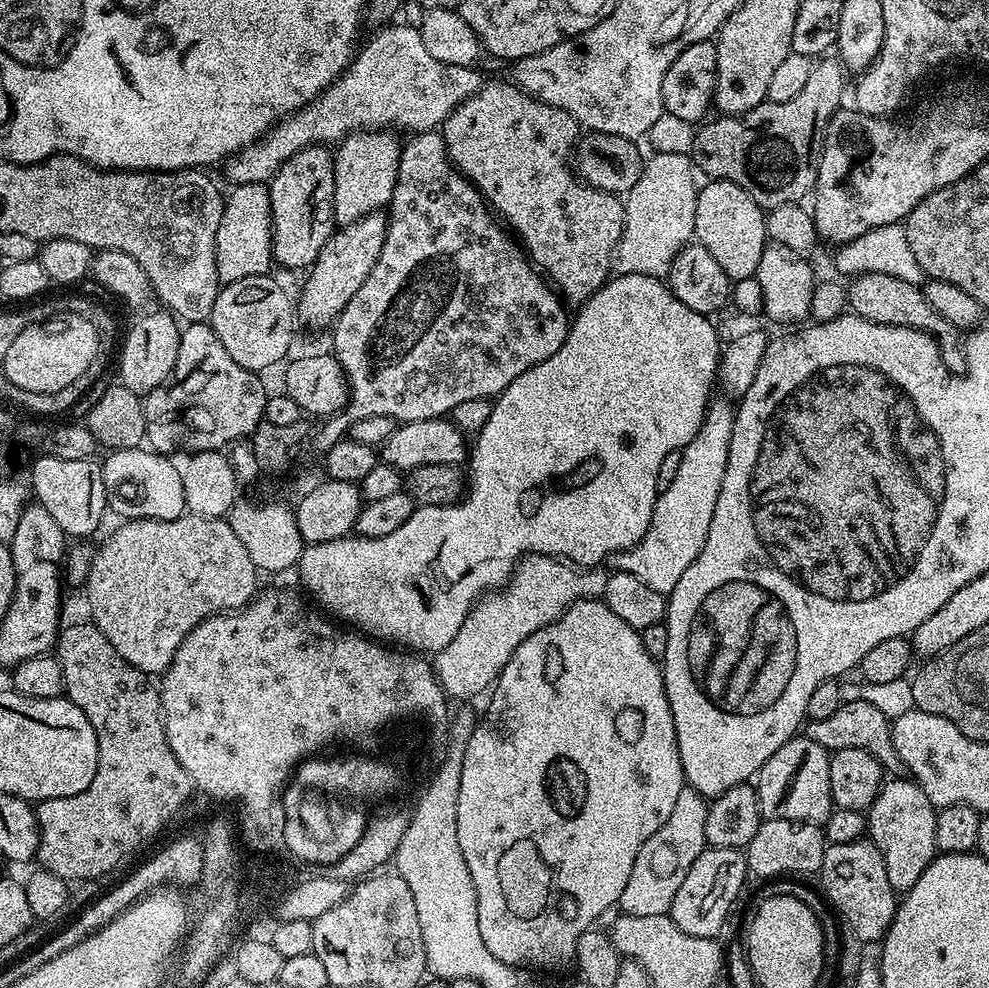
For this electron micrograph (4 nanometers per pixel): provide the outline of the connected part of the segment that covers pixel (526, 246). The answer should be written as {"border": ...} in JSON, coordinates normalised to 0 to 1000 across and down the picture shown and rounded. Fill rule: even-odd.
{"border":[[[506,81],[498,85],[486,84],[477,98],[467,102],[449,120],[449,147],[458,168],[481,189],[493,210],[517,232],[539,268],[561,288],[575,309],[585,310],[617,282],[621,256],[631,232],[631,202],[622,194],[592,186],[582,177],[576,163],[588,131],[580,118],[572,111],[542,101],[521,84],[513,84]]]}

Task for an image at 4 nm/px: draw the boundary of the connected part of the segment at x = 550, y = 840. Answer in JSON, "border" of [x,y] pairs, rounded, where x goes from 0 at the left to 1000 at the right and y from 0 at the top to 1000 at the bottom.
{"border":[[[610,606],[584,607],[581,611],[575,612],[571,619],[556,633],[549,634],[520,658],[516,670],[507,678],[505,686],[502,688],[495,703],[492,705],[493,718],[487,721],[482,728],[479,743],[475,743],[475,751],[471,755],[471,767],[467,767],[467,796],[463,796],[463,856],[467,856],[467,868],[471,868],[471,877],[475,881],[475,889],[479,893],[481,902],[481,916],[483,917],[483,941],[487,945],[487,953],[491,953],[491,962],[504,970],[504,974],[512,974],[517,980],[529,982],[529,980],[539,980],[542,984],[566,984],[573,976],[577,977],[582,970],[582,954],[589,943],[596,942],[599,935],[614,919],[622,920],[629,909],[629,901],[633,901],[633,893],[637,893],[637,881],[641,881],[641,868],[645,868],[645,860],[661,844],[661,840],[669,840],[673,836],[673,828],[677,828],[677,820],[681,820],[681,812],[686,809],[686,804],[694,796],[690,771],[686,763],[686,747],[681,739],[681,723],[677,723],[677,711],[673,706],[671,697],[671,681],[668,673],[657,662],[653,662],[653,654],[649,654],[649,646],[646,639],[639,636],[617,613],[611,611]]]}

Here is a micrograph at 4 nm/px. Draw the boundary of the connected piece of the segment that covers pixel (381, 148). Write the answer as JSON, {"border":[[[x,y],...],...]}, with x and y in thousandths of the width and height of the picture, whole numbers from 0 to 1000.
{"border":[[[392,132],[357,134],[343,143],[338,154],[338,217],[340,227],[347,229],[362,225],[375,215],[391,212],[396,204],[398,188],[402,180],[405,143],[399,142]]]}

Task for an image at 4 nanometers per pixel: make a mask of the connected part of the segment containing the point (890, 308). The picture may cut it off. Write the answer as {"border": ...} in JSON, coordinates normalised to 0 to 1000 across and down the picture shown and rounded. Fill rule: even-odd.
{"border":[[[872,277],[856,288],[856,311],[865,319],[876,322],[885,328],[916,330],[927,332],[946,343],[954,369],[964,381],[973,381],[979,374],[979,357],[973,347],[972,333],[966,332],[940,306],[936,306],[934,294],[930,287],[912,285],[912,281],[900,281],[900,277]]]}

